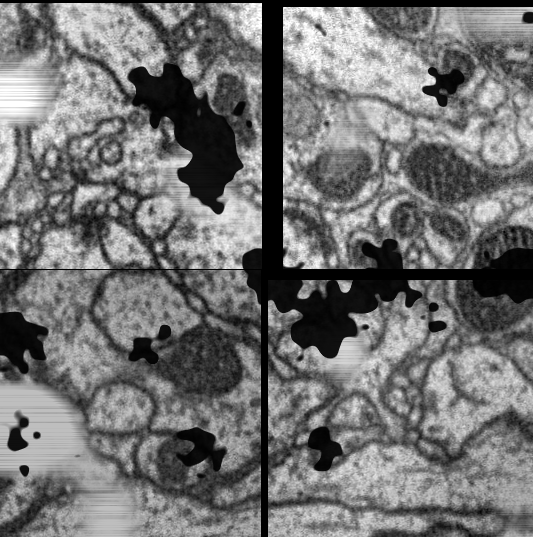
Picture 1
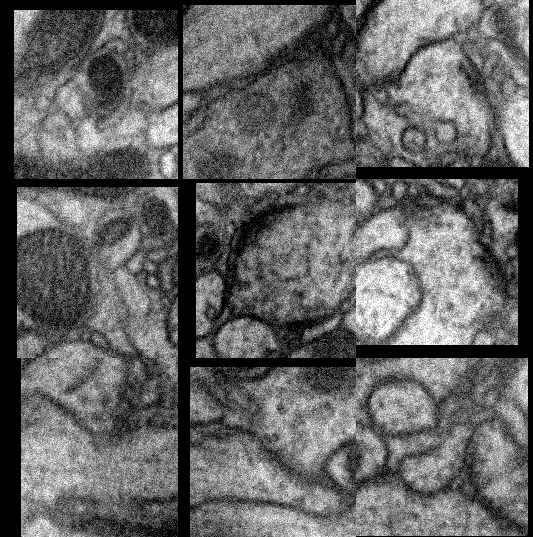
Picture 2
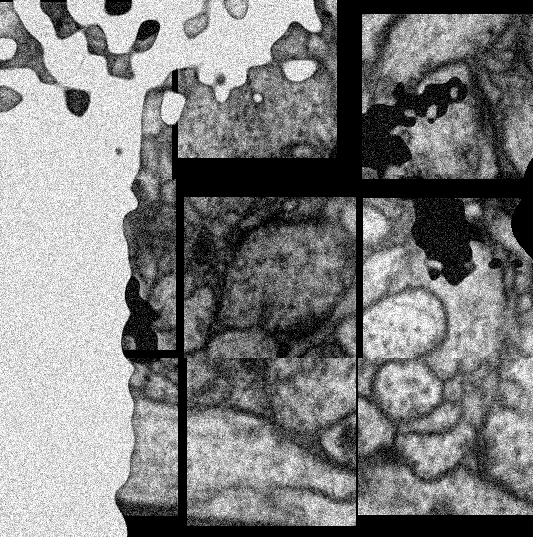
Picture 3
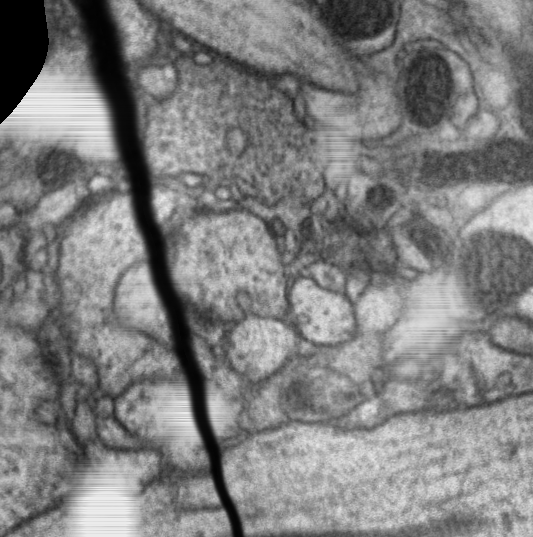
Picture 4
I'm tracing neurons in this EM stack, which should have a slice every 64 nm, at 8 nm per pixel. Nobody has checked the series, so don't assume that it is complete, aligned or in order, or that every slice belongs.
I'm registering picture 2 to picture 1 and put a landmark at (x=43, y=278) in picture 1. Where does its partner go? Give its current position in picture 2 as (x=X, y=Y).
(x=468, y=264)

